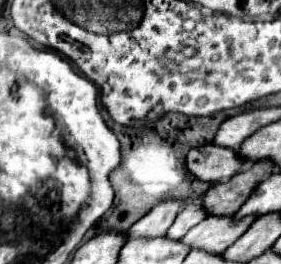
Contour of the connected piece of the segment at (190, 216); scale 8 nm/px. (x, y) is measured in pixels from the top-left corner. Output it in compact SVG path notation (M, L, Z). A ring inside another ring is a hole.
M193 201L189 203L175 219L175 223L169 227L167 237L171 239L181 239L181 235L185 235L191 227L195 227L197 223L201 223L201 219L205 219L209 213L203 209L201 201Z

